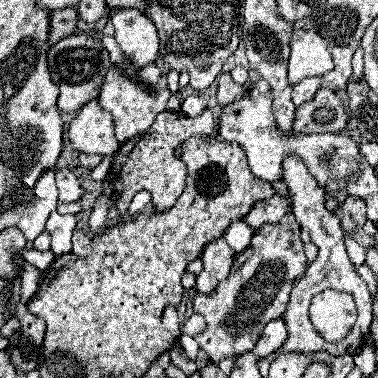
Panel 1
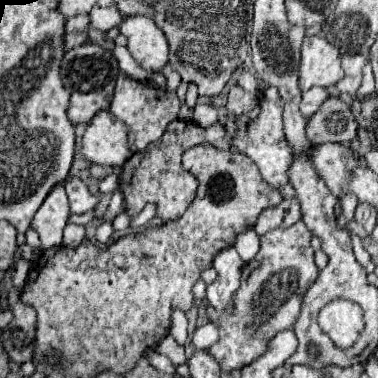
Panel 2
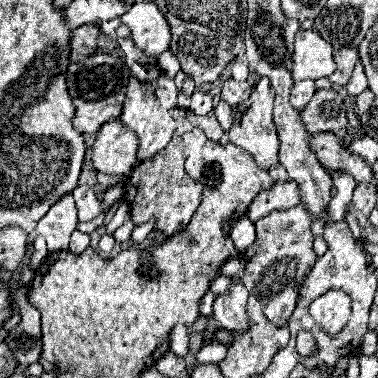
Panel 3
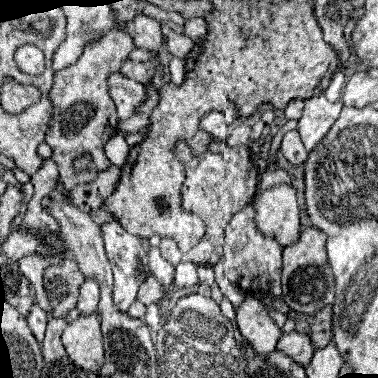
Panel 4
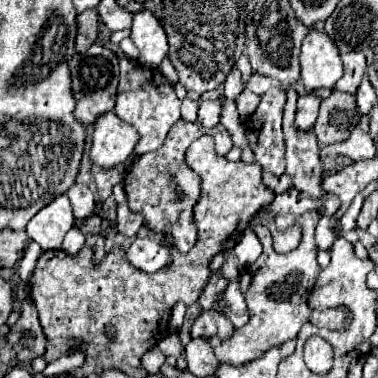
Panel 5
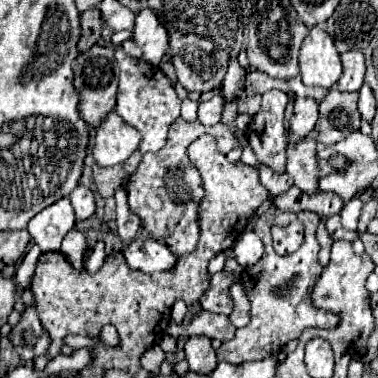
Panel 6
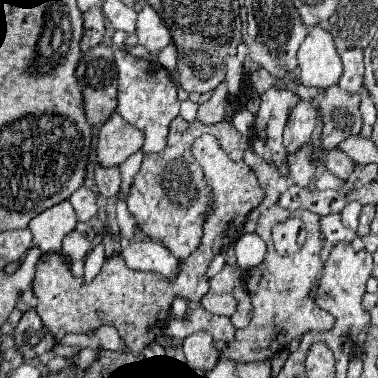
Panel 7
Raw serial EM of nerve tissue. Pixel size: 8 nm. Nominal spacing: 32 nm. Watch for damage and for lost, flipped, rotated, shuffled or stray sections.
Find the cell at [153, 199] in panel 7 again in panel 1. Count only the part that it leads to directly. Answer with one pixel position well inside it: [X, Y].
[149, 164]

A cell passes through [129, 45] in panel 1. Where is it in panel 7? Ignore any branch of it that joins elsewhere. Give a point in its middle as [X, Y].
[152, 33]

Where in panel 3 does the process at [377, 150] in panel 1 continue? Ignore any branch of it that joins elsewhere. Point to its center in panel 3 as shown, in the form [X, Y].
[366, 148]

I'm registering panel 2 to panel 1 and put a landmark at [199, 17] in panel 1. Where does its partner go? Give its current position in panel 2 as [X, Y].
[209, 26]

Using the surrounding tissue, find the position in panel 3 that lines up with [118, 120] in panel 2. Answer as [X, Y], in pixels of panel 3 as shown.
[126, 127]

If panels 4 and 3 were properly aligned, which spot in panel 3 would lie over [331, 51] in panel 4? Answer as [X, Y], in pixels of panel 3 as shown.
[37, 299]

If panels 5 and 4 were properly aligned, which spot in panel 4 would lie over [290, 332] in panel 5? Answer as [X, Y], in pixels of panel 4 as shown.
[60, 75]

